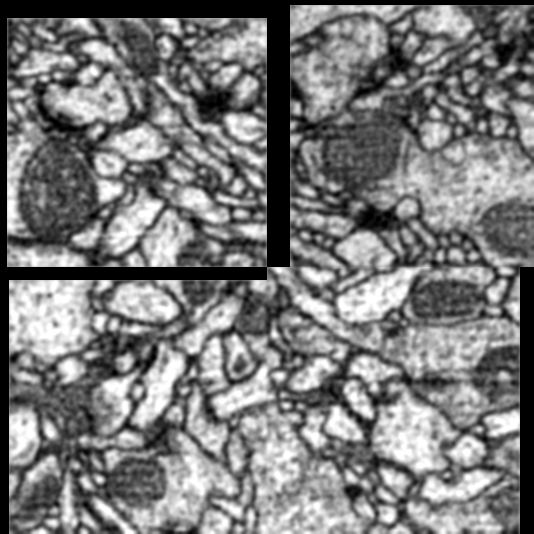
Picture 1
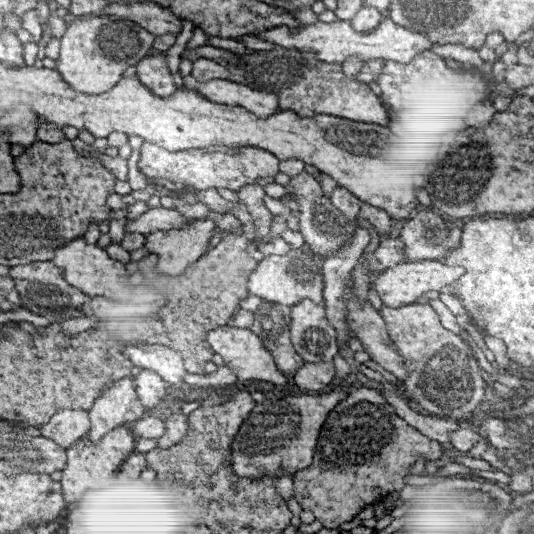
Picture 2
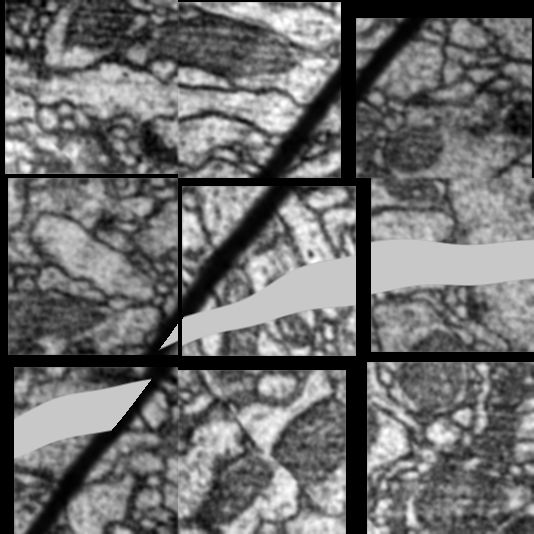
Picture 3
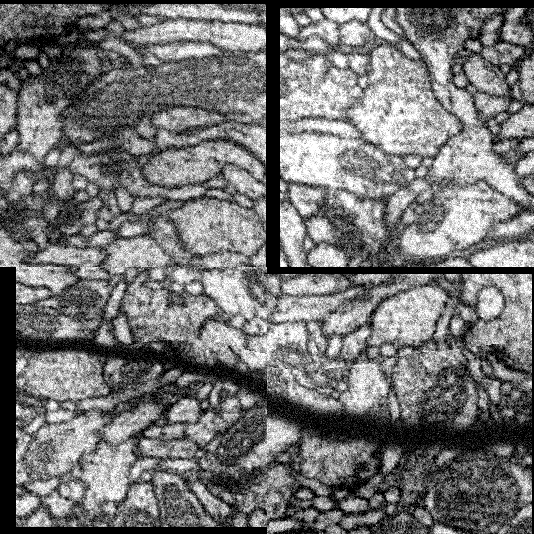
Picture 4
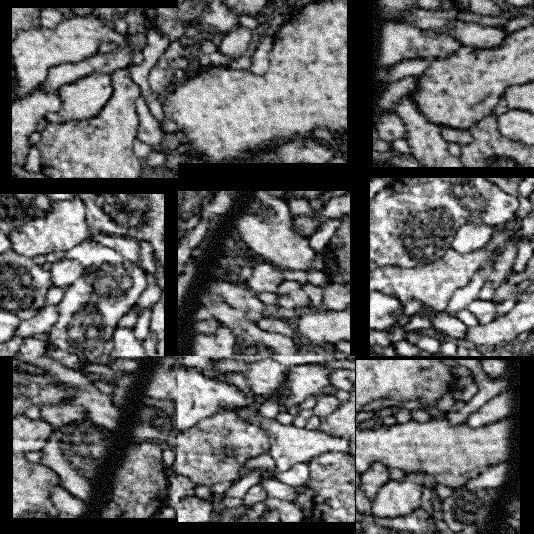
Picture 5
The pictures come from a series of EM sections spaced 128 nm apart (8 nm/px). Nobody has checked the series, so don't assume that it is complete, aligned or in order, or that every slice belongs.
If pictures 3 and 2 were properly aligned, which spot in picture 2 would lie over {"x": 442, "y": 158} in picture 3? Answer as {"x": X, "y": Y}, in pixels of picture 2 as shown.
{"x": 475, "y": 186}

